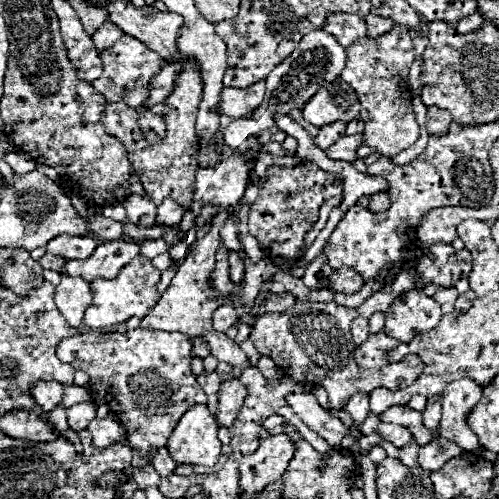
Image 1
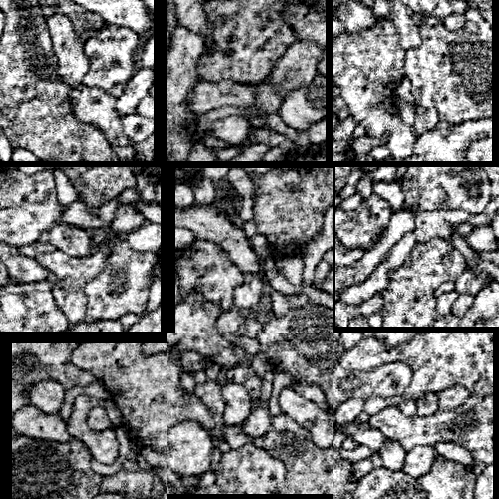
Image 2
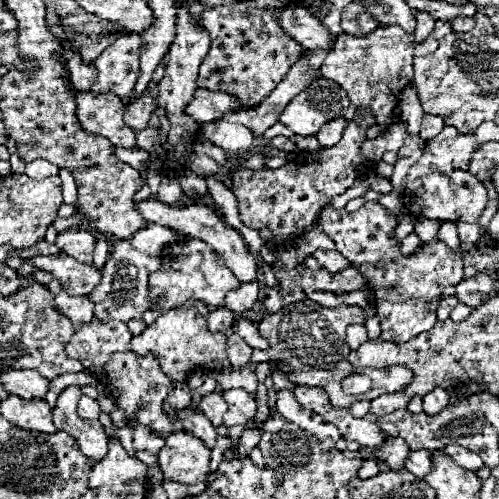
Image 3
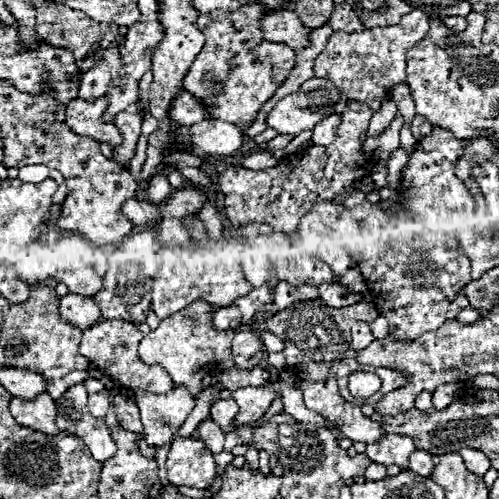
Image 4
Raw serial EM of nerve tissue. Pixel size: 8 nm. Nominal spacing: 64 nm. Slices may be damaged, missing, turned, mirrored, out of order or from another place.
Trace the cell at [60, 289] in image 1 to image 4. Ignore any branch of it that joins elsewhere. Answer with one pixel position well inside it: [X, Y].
[83, 312]

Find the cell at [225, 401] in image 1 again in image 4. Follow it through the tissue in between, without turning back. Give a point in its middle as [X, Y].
[253, 402]

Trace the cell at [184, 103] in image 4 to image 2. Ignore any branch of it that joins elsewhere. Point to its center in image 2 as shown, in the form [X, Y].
[205, 96]

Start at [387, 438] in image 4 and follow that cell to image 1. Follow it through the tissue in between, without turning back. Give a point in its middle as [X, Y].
[408, 455]

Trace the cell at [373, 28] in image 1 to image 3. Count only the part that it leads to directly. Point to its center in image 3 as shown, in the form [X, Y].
[356, 22]

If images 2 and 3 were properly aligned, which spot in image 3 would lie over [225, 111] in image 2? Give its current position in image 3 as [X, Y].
[232, 116]

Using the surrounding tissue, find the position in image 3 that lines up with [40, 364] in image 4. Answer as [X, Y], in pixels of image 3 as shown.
[33, 365]

